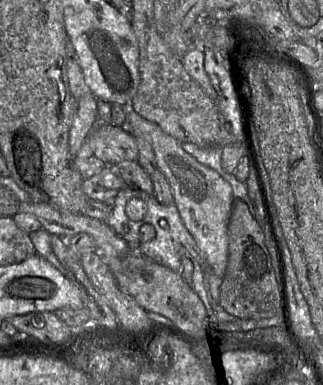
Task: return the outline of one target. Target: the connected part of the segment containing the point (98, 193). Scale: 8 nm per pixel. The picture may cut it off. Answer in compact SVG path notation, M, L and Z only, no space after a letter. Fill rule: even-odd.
M105 167L82 183L82 190L88 198L108 205L112 205L118 192L125 187L127 184L110 167Z

